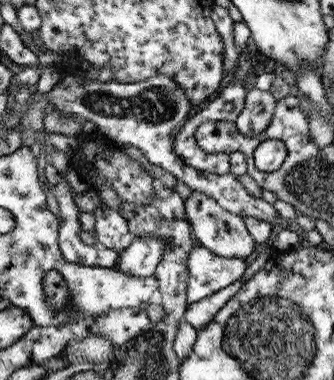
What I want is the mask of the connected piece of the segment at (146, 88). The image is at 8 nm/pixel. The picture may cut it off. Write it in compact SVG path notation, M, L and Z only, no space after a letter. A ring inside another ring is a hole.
M81 74L66 76L61 78L60 82L48 92L48 107L53 110L68 114L77 114L83 116L86 120L91 120L97 126L97 130L108 142L115 142L119 145L131 145L142 150L149 162L164 168L167 172L173 173L178 181L184 182L191 190L201 191L211 198L214 198L224 209L239 216L253 216L269 222L272 226L281 225L281 229L286 228L287 223L293 223L294 220L282 218L277 209L269 202L265 202L262 197L256 198L249 195L247 190L236 176L229 174L215 174L207 171L200 171L187 166L182 158L177 156L173 148L173 130L183 126L183 118L191 112L192 104L190 98L183 88L179 88L169 76L153 76L137 84L121 84L115 81L100 82L97 80L86 79Z

